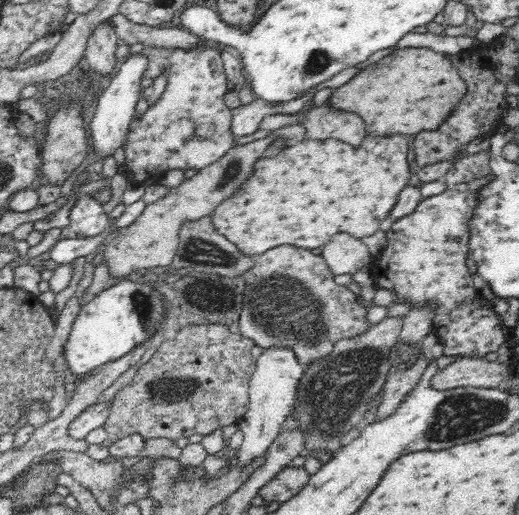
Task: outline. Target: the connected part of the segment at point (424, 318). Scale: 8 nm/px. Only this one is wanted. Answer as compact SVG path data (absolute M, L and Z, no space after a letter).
M435 306L413 308L404 317L401 334L398 337L400 344L410 346L433 333L431 330L433 319L435 319Z

